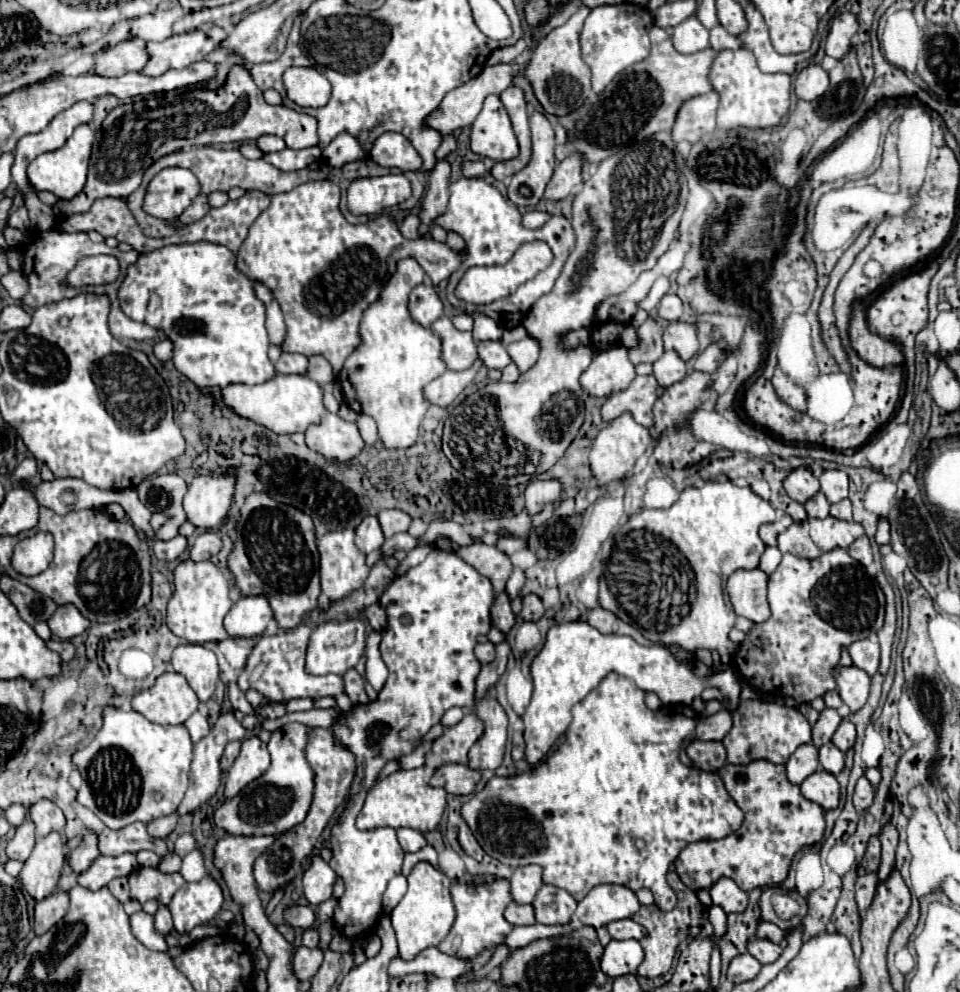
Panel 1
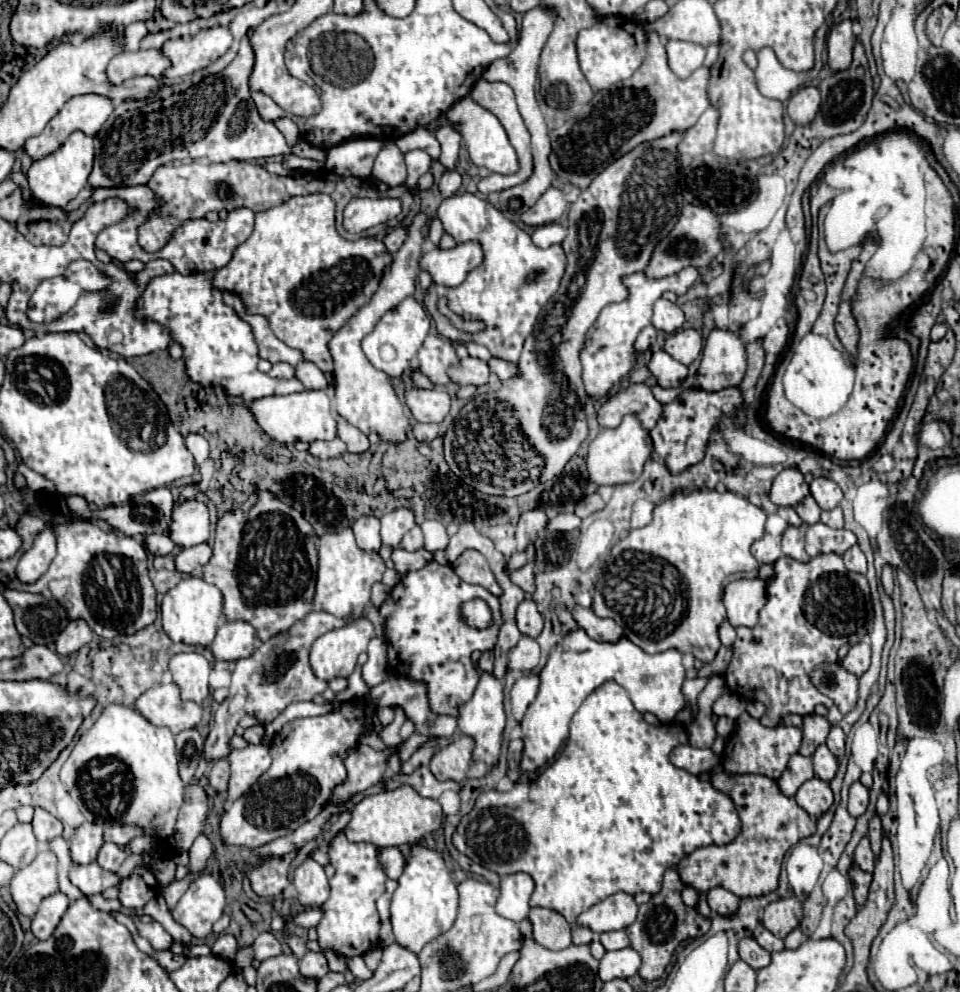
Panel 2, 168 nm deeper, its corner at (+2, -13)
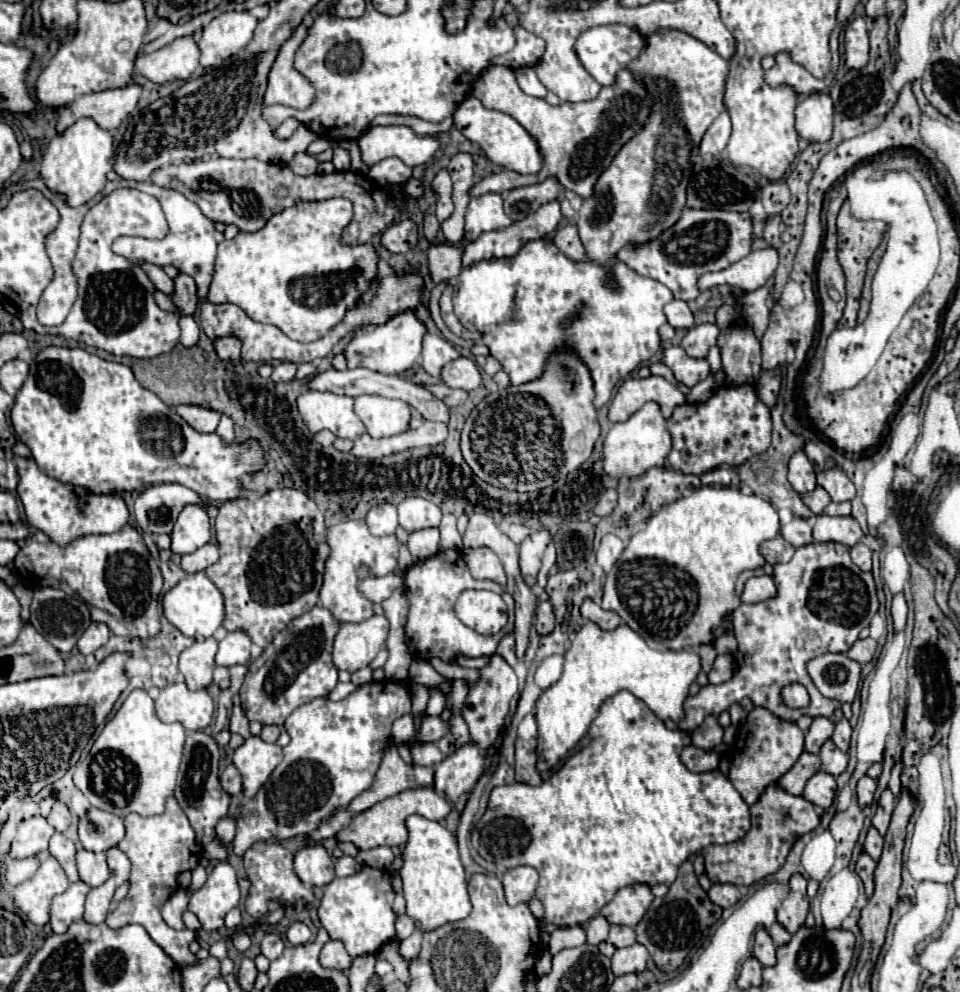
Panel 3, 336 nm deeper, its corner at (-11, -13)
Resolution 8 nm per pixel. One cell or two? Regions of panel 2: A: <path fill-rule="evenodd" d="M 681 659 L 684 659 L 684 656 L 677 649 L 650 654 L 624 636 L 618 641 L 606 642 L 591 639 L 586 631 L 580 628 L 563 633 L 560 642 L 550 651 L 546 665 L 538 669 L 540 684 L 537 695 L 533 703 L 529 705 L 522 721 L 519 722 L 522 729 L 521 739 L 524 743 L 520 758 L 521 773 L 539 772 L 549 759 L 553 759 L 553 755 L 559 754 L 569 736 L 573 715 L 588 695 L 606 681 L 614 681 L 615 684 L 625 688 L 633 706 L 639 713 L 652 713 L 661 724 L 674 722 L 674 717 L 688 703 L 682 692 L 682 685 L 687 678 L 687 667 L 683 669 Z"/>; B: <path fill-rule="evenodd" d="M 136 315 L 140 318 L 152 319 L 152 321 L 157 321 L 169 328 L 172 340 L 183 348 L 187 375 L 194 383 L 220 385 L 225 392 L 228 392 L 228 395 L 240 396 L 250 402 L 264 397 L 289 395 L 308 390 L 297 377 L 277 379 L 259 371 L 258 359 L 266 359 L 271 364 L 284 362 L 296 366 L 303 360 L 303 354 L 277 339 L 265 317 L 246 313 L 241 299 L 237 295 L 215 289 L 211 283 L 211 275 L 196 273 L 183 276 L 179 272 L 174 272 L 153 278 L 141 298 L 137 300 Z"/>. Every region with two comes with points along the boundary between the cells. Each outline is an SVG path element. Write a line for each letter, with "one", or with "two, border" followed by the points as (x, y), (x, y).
A: one
B: two, border (223, 292), (221, 295), (222, 300), (249, 326), (257, 347), (257, 359)

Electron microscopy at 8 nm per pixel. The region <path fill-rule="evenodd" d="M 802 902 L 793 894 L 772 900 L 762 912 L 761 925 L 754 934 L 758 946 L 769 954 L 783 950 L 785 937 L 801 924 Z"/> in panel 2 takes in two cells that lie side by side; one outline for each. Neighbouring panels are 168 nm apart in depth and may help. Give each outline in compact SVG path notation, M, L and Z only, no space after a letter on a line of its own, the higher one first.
M793 894L772 900L762 912L760 927L785 940L785 937L801 924L804 913L802 902L803 899Z
M759 927L759 929L755 931L754 938L758 946L763 947L769 954L784 949L784 939L779 939L779 937L773 935L768 929Z

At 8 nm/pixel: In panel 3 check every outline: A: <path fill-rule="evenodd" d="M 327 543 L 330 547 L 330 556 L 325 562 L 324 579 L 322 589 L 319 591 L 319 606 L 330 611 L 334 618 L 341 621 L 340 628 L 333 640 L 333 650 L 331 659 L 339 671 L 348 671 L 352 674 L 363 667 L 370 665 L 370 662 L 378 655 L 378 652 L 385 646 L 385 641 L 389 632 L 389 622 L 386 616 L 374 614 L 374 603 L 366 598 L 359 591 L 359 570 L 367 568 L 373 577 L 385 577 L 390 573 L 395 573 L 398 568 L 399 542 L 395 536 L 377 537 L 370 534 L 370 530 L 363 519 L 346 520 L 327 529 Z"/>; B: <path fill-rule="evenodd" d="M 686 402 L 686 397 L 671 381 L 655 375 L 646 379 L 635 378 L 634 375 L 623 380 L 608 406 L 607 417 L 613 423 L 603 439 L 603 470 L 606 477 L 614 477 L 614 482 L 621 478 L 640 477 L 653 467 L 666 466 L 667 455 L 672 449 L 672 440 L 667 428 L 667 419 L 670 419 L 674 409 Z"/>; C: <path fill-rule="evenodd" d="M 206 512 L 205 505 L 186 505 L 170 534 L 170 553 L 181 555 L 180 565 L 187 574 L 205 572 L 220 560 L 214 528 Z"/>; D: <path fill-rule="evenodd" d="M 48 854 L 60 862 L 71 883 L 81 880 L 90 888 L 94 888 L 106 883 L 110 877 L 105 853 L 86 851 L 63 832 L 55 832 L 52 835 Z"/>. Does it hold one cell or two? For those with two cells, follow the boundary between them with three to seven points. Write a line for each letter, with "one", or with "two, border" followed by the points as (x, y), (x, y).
A: two, border (375, 614), (359, 622), (341, 622)
B: two, border (666, 419), (661, 414), (659, 406), (653, 401), (648, 401), (625, 420), (613, 424)
C: two, border (214, 540), (206, 542), (192, 552), (181, 555)
D: two, border (79, 846), (76, 849), (75, 861), (77, 872), (81, 879)

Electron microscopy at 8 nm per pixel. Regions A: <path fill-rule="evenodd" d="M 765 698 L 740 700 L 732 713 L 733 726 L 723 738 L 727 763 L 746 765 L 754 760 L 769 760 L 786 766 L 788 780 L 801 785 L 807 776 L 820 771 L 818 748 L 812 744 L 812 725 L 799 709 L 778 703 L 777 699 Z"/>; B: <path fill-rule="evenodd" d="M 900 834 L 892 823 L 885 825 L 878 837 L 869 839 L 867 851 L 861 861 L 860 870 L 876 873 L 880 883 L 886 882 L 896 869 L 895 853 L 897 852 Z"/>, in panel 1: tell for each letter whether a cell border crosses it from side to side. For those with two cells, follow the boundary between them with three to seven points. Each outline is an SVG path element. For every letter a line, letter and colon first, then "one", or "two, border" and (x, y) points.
A: two, border (811, 743), (803, 743), (787, 759), (784, 765)
B: two, border (878, 836), (881, 853), (876, 873)

